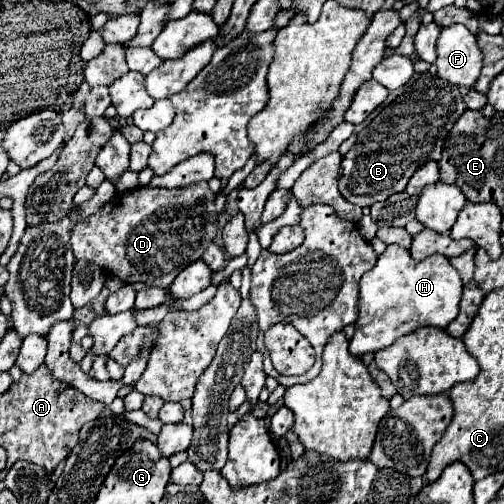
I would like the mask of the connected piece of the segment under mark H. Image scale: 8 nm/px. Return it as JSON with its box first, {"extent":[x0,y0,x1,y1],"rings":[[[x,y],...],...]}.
{"extent":[349,245,461,357],"rings":[[[387,245],[375,267],[361,277],[357,303],[359,315],[355,321],[355,335],[349,345],[351,355],[361,357],[369,351],[375,353],[389,347],[391,341],[425,325],[445,329],[457,317],[461,289],[461,277],[447,257],[431,255],[423,261],[415,261],[407,249]]]}

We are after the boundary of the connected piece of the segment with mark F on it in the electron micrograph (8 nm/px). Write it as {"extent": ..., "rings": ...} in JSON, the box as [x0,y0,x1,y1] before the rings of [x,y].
{"extent":[437,25,481,87],"rings":[[[465,25],[443,27],[437,41],[437,75],[453,85],[473,87],[481,73],[477,37]]]}

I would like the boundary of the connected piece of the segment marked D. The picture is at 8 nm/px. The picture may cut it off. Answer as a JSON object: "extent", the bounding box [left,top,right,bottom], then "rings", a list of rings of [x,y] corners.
{"extent":[71,181,217,289],"rings":[[[207,181],[165,189],[165,187],[137,187],[133,191],[121,193],[113,197],[103,209],[95,215],[79,219],[71,227],[71,247],[77,259],[91,261],[99,265],[107,273],[119,277],[125,283],[143,281],[145,285],[155,285],[169,289],[173,279],[193,261],[199,261],[203,249],[215,239],[217,235],[217,215],[215,215],[215,193],[209,189]]]}

